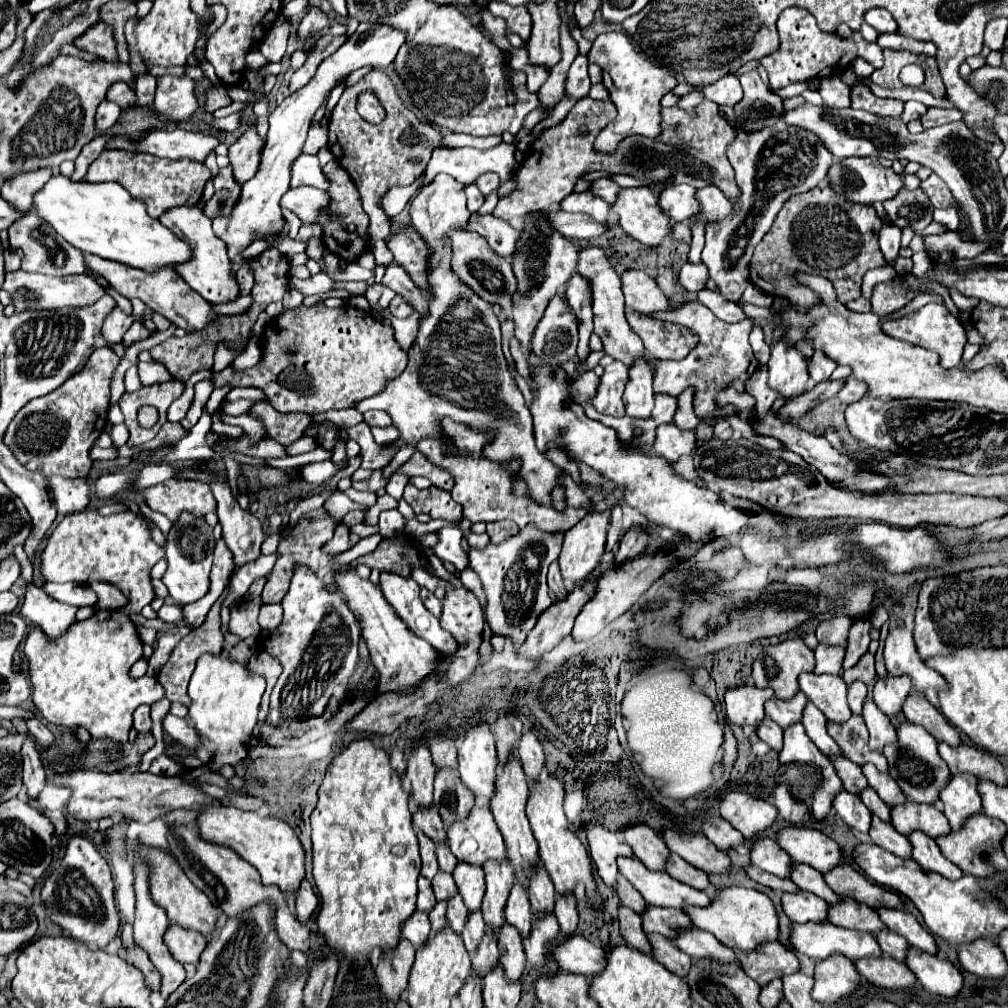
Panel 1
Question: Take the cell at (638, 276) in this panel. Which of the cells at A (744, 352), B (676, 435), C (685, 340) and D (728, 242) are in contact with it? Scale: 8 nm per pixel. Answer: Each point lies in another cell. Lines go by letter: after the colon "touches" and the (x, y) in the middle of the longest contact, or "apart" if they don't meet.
A: touches (663, 311)
B: apart
C: touches (638, 311)
D: apart

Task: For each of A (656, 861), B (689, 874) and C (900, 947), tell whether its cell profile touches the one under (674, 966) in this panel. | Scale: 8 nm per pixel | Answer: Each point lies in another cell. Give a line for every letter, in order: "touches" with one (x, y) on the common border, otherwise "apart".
A: apart
B: apart
C: apart

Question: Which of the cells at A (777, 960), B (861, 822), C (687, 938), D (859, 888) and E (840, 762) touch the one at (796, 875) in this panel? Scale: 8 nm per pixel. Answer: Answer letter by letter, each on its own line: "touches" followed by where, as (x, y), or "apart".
A: apart
B: apart
C: apart
D: touches (829, 886)
E: apart

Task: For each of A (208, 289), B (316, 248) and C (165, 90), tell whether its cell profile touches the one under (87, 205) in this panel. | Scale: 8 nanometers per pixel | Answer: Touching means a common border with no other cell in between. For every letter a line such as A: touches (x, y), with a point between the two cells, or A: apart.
A: touches (181, 239)
B: apart
C: apart

